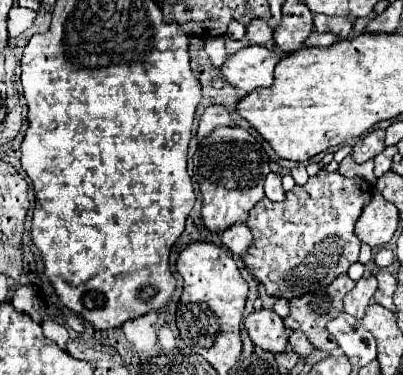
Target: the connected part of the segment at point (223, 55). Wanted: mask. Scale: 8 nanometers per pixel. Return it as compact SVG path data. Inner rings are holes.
M215 37L215 39L207 39L205 41L205 51L211 57L215 67L221 67L221 63L227 59L227 51L223 45L223 37Z

